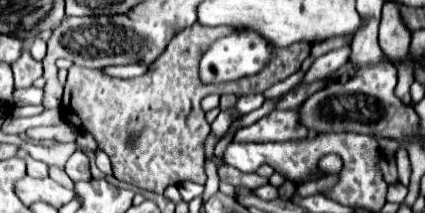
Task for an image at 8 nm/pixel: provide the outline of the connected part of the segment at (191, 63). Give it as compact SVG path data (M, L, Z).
M195 22L193 26L183 28L181 32L177 32L173 36L173 40L165 48L165 52L149 66L147 74L143 74L141 78L123 80L123 78L107 76L107 74L103 74L103 70L71 66L69 68L69 76L67 76L69 80L65 84L65 94L63 94L65 120L69 124L73 124L75 128L81 128L81 130L91 132L95 136L99 146L111 158L113 176L119 178L119 180L125 180L125 182L129 182L129 184L133 184L133 186L137 186L141 190L153 190L153 192L159 192L159 194L169 184L181 184L183 180L205 184L207 182L207 174L205 174L205 156L203 156L201 146L203 146L205 136L211 131L211 127L209 122L205 120L205 112L201 108L201 100L207 94L237 94L237 96L245 96L245 94L263 92L263 90L271 88L273 84L285 80L287 76L295 74L301 68L301 62L311 52L311 44L309 42L295 42L289 48L279 48L277 46L273 50L273 58L269 60L269 64L259 74L245 76L245 78L239 78L235 82L203 84L201 78L199 78L199 60L201 60L203 52L209 48L209 44L213 44L215 40L219 40L223 36L229 36L233 32L235 32L233 26L209 28L209 26L203 26L203 24Z

